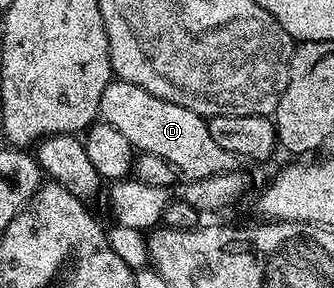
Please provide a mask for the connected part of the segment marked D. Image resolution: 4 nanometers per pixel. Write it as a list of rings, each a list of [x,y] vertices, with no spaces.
[[[120,79],[110,81],[103,91],[103,99],[99,99],[99,107],[100,120],[120,131],[134,150],[167,159],[182,178],[198,181],[234,168],[233,154],[223,151],[223,147],[211,139],[206,118],[195,111],[187,111],[187,107],[179,107],[179,103],[167,103],[167,99],[151,95],[143,91],[143,87],[135,87],[135,83]]]

